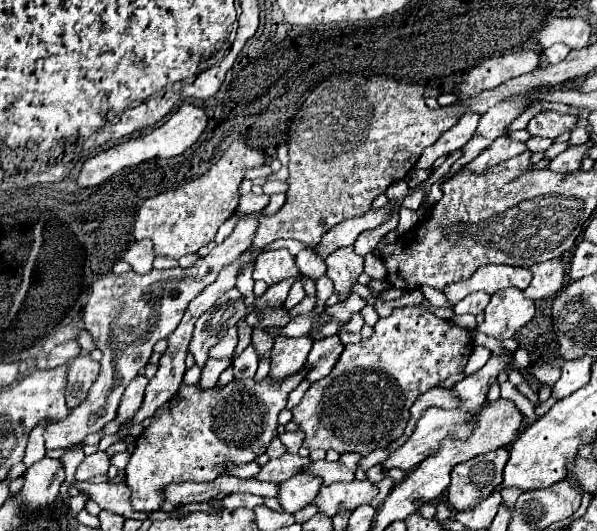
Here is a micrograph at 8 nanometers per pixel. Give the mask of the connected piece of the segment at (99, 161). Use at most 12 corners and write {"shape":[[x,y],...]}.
{"shape":[[182,103],[162,127],[88,159],[78,185],[98,185],[124,167],[182,155],[208,125]]}

